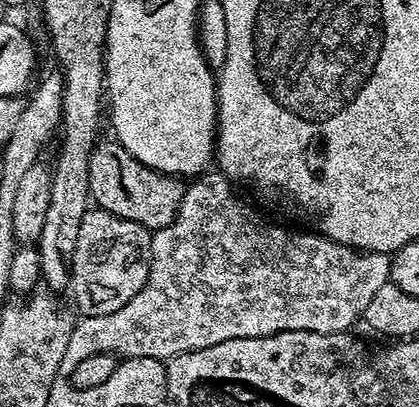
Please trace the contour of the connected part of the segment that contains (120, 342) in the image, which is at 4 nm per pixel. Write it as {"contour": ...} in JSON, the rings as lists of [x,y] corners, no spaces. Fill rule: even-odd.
{"contour":[[[205,171],[195,178],[185,188],[184,198],[177,211],[177,217],[169,226],[162,227],[152,233],[152,256],[148,259],[148,278],[140,290],[131,297],[122,307],[109,313],[94,315],[93,317],[81,316],[73,324],[70,343],[66,343],[64,360],[69,366],[82,363],[82,359],[90,359],[95,353],[111,353],[117,358],[125,357],[158,357],[171,359],[198,351],[206,347],[214,347],[214,343],[226,343],[226,339],[246,339],[247,337],[265,337],[282,331],[318,331],[319,333],[343,333],[353,328],[355,321],[363,318],[370,299],[382,286],[389,284],[392,276],[392,258],[386,253],[365,253],[362,249],[351,249],[339,245],[329,237],[320,236],[316,231],[299,233],[296,229],[287,229],[284,225],[275,225],[267,221],[260,213],[255,213],[238,194],[233,182],[229,181],[219,171]]]}

